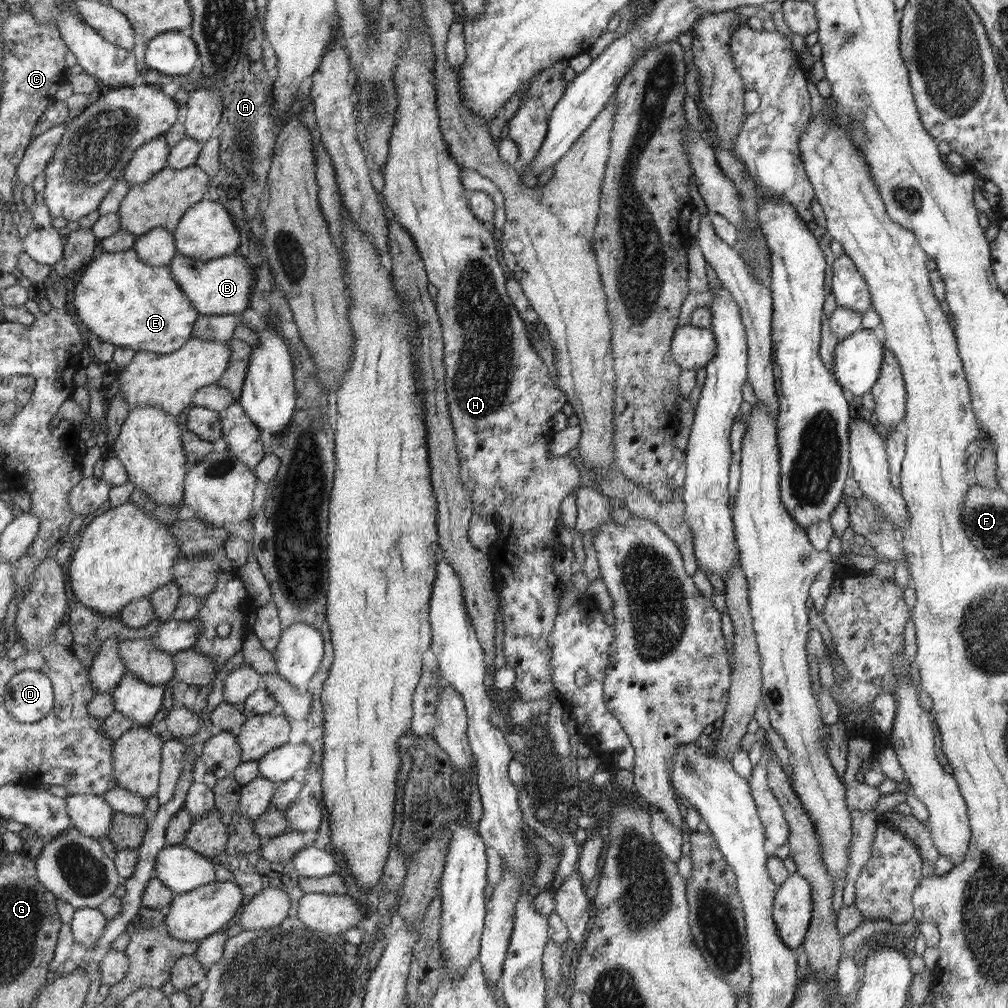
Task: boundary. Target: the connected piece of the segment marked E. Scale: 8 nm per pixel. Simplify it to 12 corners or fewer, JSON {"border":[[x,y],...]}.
{"border":[[99,251],[72,306],[102,342],[175,353],[200,314],[170,266]]}

